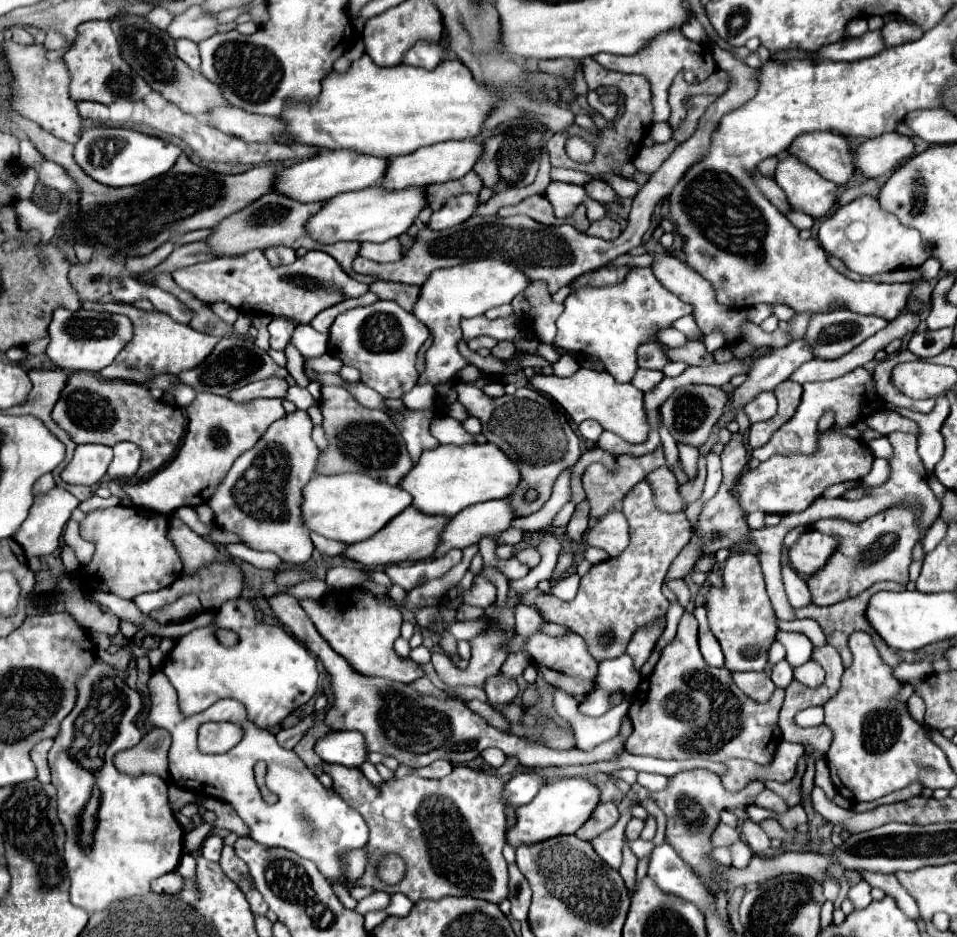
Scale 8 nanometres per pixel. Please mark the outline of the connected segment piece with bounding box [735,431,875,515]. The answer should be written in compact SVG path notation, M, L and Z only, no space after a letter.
M819 433L819 451L815 455L775 455L769 461L761 463L753 471L745 471L739 477L735 493L739 497L739 505L743 507L745 515L753 511L763 513L797 513L805 511L815 497L819 497L827 487L845 481L859 481L863 479L873 465L871 449L861 443L859 439L845 437L841 433Z

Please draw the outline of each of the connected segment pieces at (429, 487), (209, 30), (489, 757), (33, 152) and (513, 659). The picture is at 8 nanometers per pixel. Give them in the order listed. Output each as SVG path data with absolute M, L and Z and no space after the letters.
M485 443L475 447L439 445L435 449L427 449L423 451L419 463L415 463L415 467L405 475L403 483L399 485L413 495L413 505L419 507L423 513L453 517L469 505L511 495L519 481L521 475L517 463L507 457L497 445Z
M191 7L183 15L173 17L173 21L167 27L167 33L173 39L189 39L189 41L199 43L199 41L215 35L217 25L219 25L217 17L207 19L207 15L203 15L201 7Z
M487 749L487 751L483 751L481 757L483 757L485 763L491 765L493 769L499 769L499 767L505 763L505 753L499 751L499 749Z
M23 137L23 139L21 139L19 163L25 165L25 167L37 167L37 165L41 165L43 161L45 161L45 157L35 149L35 145L33 145L27 137Z
M517 651L507 657L507 661L501 667L501 673L507 677L519 677L529 663L531 663L531 657L527 657L527 653L523 651Z

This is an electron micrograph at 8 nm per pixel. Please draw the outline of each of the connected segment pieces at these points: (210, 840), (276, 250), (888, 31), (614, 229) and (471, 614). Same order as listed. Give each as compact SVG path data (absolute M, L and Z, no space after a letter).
M209 835L201 847L201 853L205 859L209 861L219 861L221 857L221 851L223 851L223 839L219 835Z
M287 245L267 247L265 255L267 255L267 259L271 259L271 263L283 263L283 265L287 265L287 263L295 261L295 249L287 247Z
M889 21L881 31L883 31L887 47L915 41L923 35L923 29L917 23L907 23L907 21Z
M603 217L599 221L593 221L591 227L587 229L587 235L593 235L593 237L601 237L601 239L617 239L621 233L621 227L617 221L609 219L609 217Z
M463 603L463 607L459 607L455 621L471 621L471 619L481 619L485 615L485 611L481 607L473 607Z

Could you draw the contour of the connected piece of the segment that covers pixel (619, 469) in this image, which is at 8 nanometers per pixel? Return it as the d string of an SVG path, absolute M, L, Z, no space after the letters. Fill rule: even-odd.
M663 445L657 447L653 453L647 455L619 455L615 457L615 473L609 471L605 465L601 463L593 463L585 475L583 475L583 487L587 493L587 501L591 503L591 517L603 517L605 513L609 513L611 509L621 507L621 501L625 499L625 495L635 487L635 483L639 483L641 479L645 479L651 471L655 471L657 467L665 465L665 451Z

